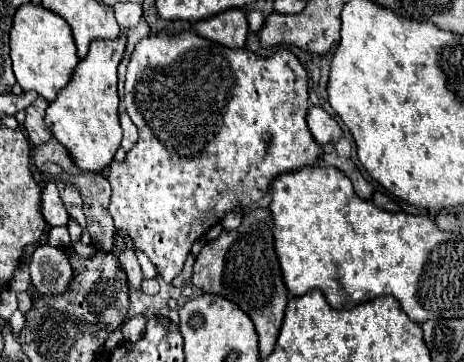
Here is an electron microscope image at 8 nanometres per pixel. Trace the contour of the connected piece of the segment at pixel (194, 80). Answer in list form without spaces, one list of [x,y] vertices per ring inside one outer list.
[[[194,31],[180,33],[176,37],[146,37],[136,45],[136,51],[132,53],[132,61],[128,65],[126,73],[126,87],[124,87],[124,99],[126,99],[126,111],[134,125],[138,127],[138,143],[126,153],[126,159],[122,163],[114,161],[110,165],[110,185],[112,185],[112,199],[110,199],[110,215],[114,219],[114,227],[122,233],[126,233],[134,249],[144,251],[150,261],[156,265],[158,275],[170,283],[180,271],[182,265],[190,253],[192,243],[202,237],[210,227],[220,223],[228,211],[234,211],[238,205],[248,207],[256,201],[260,201],[272,183],[274,177],[296,171],[304,165],[316,165],[322,147],[314,141],[308,125],[306,125],[306,111],[308,111],[308,75],[306,69],[300,65],[298,57],[292,55],[288,49],[278,49],[272,57],[258,57],[248,49],[230,49],[222,47],[214,41],[208,41],[204,37],[198,37]]]

